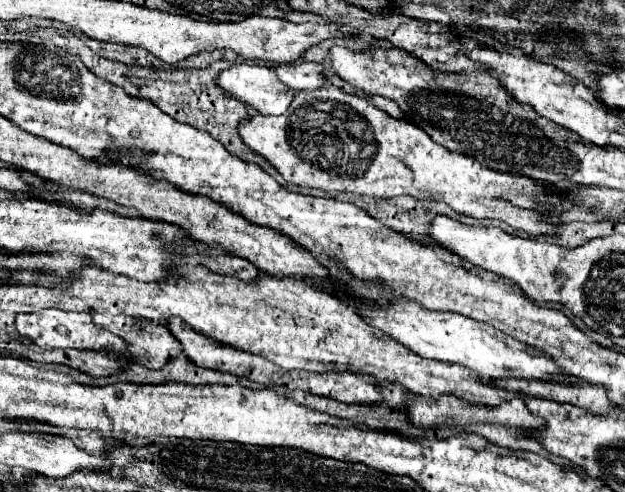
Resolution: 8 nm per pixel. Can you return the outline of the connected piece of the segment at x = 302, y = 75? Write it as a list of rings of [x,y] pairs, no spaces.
[[[287,63],[275,67],[277,77],[297,91],[315,91],[327,85],[325,67],[321,63]]]

